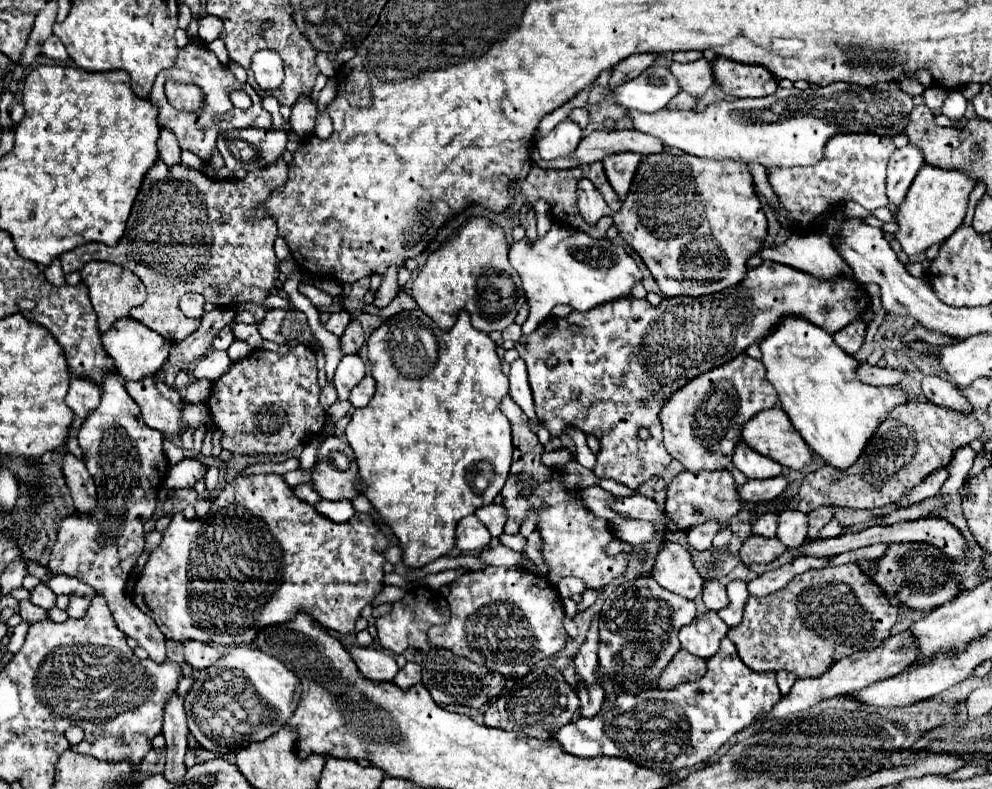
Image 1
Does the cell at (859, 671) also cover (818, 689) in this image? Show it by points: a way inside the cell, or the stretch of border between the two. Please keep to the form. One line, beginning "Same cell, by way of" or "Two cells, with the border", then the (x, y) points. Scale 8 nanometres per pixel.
Same cell, by way of (839, 682)

